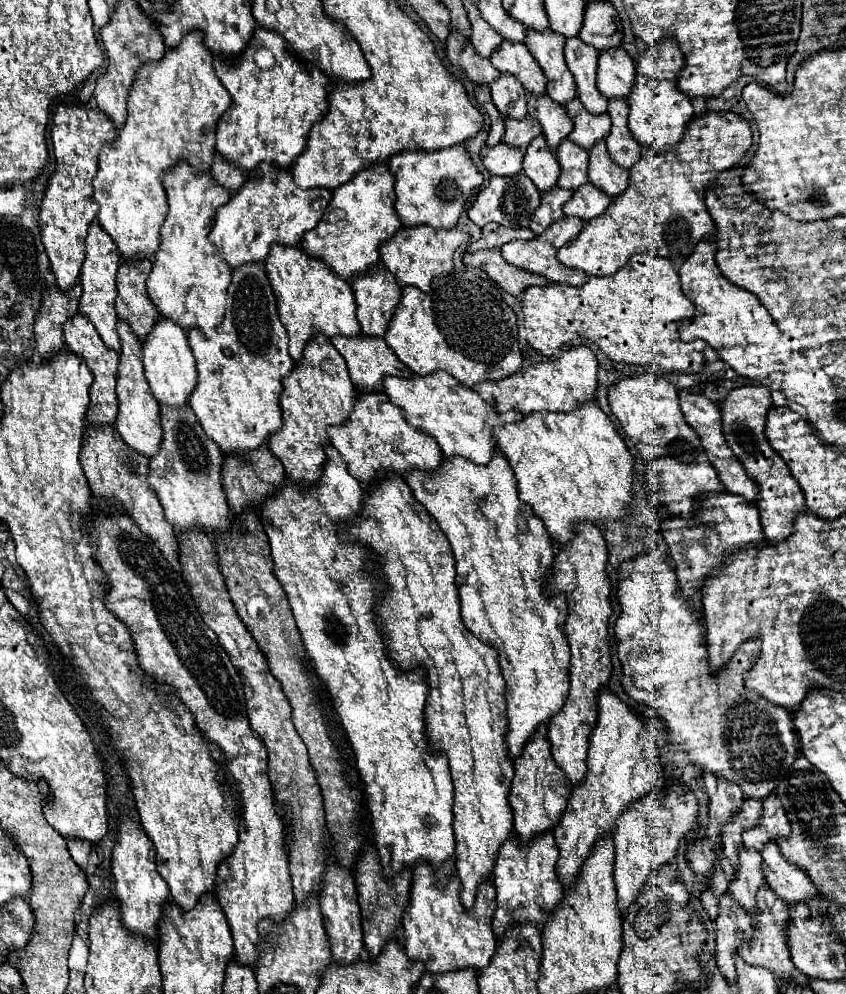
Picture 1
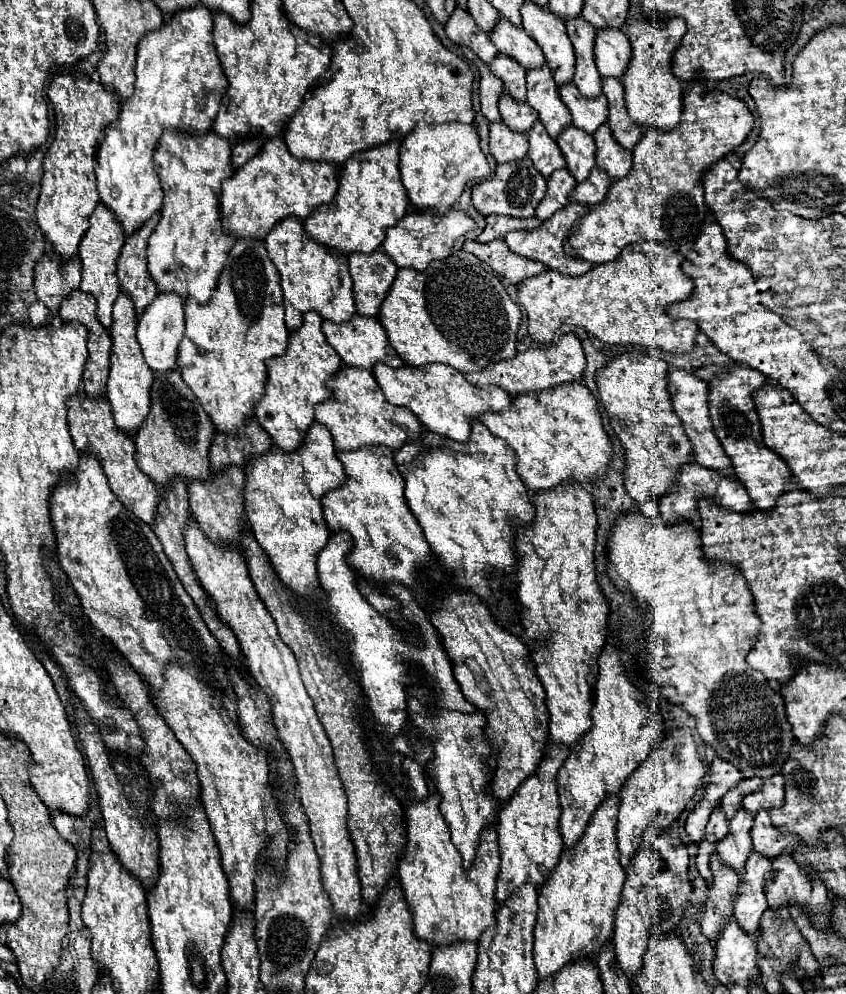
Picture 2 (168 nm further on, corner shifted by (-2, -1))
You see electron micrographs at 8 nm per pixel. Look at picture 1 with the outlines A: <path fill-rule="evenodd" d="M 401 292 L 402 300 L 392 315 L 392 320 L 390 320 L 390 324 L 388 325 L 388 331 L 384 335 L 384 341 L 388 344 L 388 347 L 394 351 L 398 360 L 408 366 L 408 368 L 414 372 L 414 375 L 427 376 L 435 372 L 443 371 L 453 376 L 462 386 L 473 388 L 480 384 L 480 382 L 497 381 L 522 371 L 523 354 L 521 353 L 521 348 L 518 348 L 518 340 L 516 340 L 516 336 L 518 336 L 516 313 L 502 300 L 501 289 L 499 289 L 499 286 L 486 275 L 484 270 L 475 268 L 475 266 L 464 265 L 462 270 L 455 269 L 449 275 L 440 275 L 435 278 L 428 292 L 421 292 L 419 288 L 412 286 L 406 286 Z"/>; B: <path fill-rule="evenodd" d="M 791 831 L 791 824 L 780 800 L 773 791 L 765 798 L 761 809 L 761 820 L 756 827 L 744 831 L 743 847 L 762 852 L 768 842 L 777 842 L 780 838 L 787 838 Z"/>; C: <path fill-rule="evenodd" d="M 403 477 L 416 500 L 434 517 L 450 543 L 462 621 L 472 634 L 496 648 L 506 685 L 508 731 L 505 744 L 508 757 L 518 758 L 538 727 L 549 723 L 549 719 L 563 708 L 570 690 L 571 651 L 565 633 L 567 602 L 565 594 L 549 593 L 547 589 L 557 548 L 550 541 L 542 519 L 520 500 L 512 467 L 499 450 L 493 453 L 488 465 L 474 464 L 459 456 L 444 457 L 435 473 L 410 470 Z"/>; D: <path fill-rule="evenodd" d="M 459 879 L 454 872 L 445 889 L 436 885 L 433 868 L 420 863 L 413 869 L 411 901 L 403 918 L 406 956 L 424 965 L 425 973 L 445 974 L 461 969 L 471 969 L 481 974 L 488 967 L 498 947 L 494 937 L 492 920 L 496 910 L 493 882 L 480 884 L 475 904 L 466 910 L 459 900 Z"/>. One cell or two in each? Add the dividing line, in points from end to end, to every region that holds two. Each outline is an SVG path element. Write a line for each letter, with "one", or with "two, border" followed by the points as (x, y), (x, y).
A: one
B: one
C: one
D: one

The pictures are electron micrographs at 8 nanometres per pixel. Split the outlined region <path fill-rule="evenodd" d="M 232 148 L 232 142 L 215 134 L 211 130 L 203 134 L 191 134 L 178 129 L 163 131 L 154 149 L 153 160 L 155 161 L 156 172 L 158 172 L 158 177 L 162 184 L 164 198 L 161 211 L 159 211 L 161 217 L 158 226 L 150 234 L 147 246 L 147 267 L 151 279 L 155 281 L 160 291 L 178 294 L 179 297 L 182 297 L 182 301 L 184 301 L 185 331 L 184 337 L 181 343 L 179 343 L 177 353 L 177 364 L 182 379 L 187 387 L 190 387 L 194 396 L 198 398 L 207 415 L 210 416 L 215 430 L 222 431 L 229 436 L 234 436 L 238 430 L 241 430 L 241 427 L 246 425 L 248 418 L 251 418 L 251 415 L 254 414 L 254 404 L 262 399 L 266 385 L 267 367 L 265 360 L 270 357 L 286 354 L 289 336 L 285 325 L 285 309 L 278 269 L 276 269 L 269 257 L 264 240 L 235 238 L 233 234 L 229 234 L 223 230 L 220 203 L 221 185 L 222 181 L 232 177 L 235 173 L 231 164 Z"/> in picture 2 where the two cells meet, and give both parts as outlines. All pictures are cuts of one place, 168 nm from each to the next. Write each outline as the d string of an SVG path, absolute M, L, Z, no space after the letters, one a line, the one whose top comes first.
M169 129L160 135L154 149L153 160L162 184L164 198L161 211L159 211L161 217L158 226L148 238L148 271L160 291L173 292L184 299L190 293L194 293L200 305L204 305L204 311L208 311L206 303L212 297L228 253L237 241L233 234L223 230L220 203L222 181L232 177L235 173L231 164L232 148L232 142L211 130L203 134L191 134L178 129Z
M237 238L232 250L228 253L227 260L223 266L223 271L220 273L220 276L218 276L218 281L214 292L212 292L212 297L210 297L210 300L206 303L206 309L208 309L208 311L204 311L204 305L200 305L200 301L198 301L198 297L196 297L194 293L190 293L186 299L182 297L182 301L184 301L185 331L184 337L178 347L178 369L180 370L184 383L186 383L187 387L190 387L194 396L198 398L199 403L204 407L204 411L210 416L215 430L222 431L229 436L234 436L238 430L241 430L241 427L246 425L248 418L251 418L251 415L254 414L254 404L262 399L267 378L265 360L270 357L283 356L286 354L287 350L289 332L285 325L285 309L280 287L280 277L278 269L276 269L269 257L264 240Z

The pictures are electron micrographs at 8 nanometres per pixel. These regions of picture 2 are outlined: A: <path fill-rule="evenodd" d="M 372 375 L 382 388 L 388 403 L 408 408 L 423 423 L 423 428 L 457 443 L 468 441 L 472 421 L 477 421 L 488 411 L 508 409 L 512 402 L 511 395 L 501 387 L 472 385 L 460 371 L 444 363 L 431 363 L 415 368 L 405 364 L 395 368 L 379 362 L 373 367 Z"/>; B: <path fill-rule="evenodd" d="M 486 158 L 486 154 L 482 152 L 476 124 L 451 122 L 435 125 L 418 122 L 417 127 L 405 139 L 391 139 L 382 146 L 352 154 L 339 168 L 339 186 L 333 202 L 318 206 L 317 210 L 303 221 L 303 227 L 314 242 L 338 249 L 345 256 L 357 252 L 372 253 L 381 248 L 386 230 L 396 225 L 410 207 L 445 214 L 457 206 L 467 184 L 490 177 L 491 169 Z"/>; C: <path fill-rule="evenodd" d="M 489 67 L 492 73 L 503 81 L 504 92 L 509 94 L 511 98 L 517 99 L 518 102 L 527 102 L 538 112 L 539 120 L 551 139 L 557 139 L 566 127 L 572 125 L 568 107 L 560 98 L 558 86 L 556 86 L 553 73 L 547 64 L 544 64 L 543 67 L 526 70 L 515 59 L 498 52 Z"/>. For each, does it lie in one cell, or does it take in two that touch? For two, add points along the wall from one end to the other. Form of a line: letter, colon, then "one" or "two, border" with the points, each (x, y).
A: one
B: two, border (401, 140), (398, 147), (398, 167), (400, 179), (410, 206)
C: two, border (527, 70), (525, 72), (527, 101)

